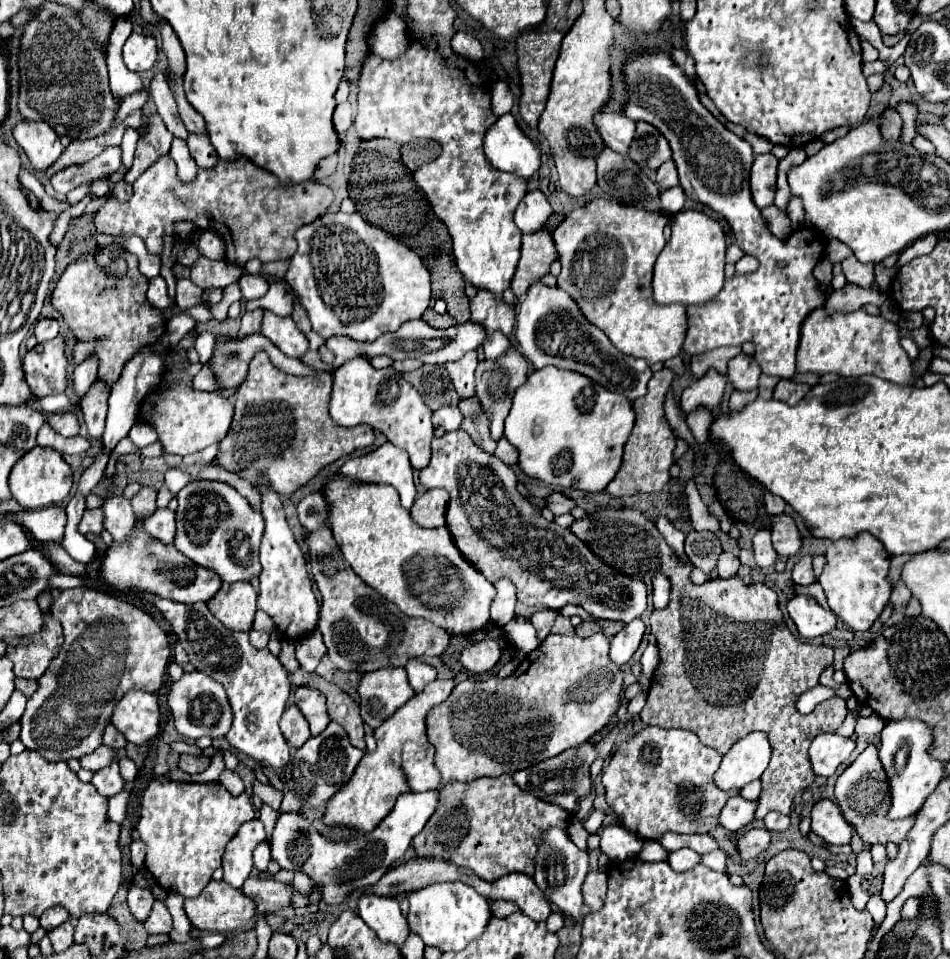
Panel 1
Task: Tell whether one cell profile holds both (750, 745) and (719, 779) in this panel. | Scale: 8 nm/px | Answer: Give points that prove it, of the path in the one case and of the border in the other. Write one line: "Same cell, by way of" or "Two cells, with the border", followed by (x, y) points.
Same cell, by way of (735, 764)

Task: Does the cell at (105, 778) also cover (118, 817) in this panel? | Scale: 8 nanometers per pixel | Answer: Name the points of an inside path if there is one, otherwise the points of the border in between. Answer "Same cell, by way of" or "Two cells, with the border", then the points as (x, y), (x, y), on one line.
Two cells, with the border (107, 800), (111, 800), (112, 797), (119, 795), (122, 791), (125, 791), (127, 788)

